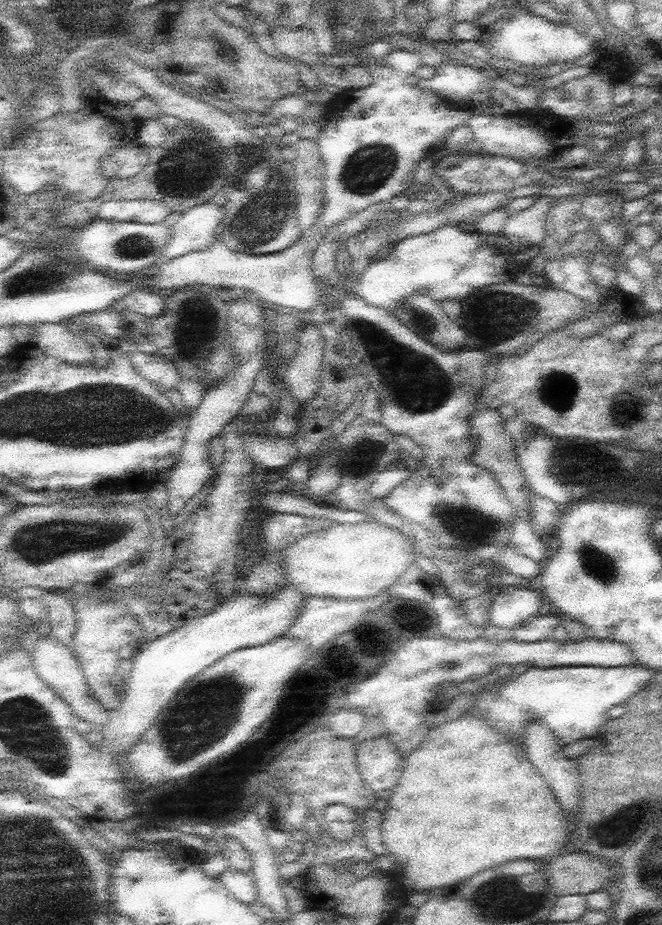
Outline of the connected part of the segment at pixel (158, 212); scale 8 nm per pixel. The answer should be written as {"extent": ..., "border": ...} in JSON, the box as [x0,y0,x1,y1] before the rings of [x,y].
{"extent":[99,200,172,224],"border":[[[132,200],[132,202],[104,202],[99,208],[99,218],[116,222],[138,222],[140,224],[158,224],[164,222],[172,212],[166,204],[156,200]]]}

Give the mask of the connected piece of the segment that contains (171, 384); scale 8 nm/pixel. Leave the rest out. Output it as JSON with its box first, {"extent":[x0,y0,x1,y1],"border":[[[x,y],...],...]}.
{"extent":[129,350,182,390],"border":[[[132,350],[129,352],[129,355],[134,368],[136,368],[142,376],[148,378],[148,380],[151,380],[154,384],[157,384],[162,390],[164,390],[164,388],[177,390],[182,376],[172,360],[165,356],[160,356],[156,352],[146,353]]]}

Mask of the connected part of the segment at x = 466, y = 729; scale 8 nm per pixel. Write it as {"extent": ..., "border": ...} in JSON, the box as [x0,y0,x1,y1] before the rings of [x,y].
{"extent":[382,713,570,894],"border":[[[474,713],[461,715],[454,722],[448,719],[445,724],[431,729],[420,746],[406,757],[401,777],[392,792],[388,798],[388,809],[383,812],[382,834],[390,854],[393,854],[398,861],[396,871],[402,874],[403,884],[408,890],[426,891],[429,894],[430,891],[436,891],[444,886],[454,886],[460,880],[466,880],[486,868],[500,866],[512,860],[542,859],[549,862],[558,854],[563,853],[564,846],[568,844],[570,836],[568,818],[552,787],[529,759],[526,747],[520,741],[511,739],[506,733],[502,734],[500,729],[492,726],[488,720],[484,720],[484,716],[480,718],[480,715]]]}

